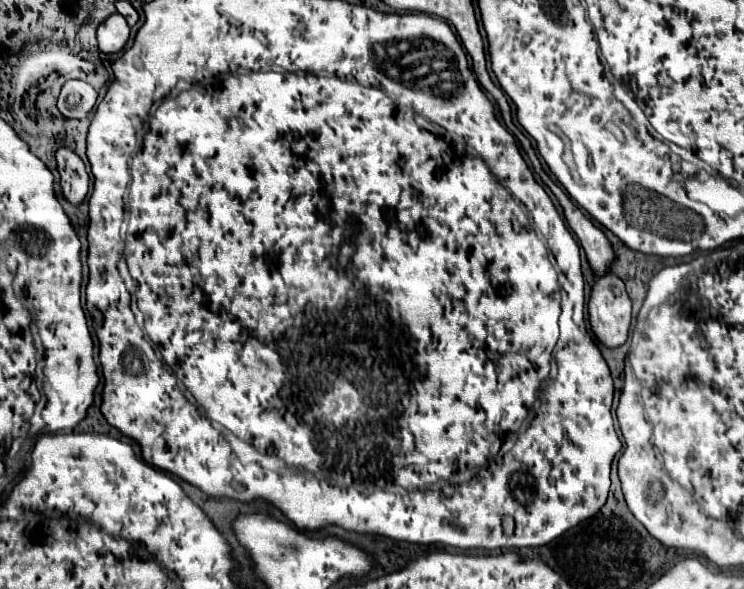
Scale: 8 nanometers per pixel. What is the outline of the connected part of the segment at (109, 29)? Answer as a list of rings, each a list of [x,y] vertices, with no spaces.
[[[114,12],[110,14],[100,26],[98,26],[98,46],[102,52],[112,54],[112,52],[120,52],[126,46],[128,40],[128,24],[124,20],[122,14]]]

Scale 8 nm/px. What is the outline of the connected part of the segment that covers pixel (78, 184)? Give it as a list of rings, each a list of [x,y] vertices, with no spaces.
[[[60,148],[56,152],[56,162],[58,162],[58,172],[60,172],[62,196],[70,204],[78,206],[88,194],[90,176],[86,172],[86,166],[70,148]]]

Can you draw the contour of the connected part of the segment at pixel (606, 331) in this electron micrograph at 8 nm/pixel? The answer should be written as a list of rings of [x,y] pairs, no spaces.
[[[606,274],[600,280],[596,278],[588,302],[588,314],[594,336],[606,348],[618,348],[626,342],[632,302],[618,276]]]

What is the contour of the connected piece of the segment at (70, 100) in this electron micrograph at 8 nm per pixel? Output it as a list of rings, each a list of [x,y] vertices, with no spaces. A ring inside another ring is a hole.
[[[68,80],[62,86],[56,106],[62,116],[82,120],[88,116],[88,112],[96,104],[96,96],[98,96],[98,92],[90,84],[82,82],[82,80]]]

